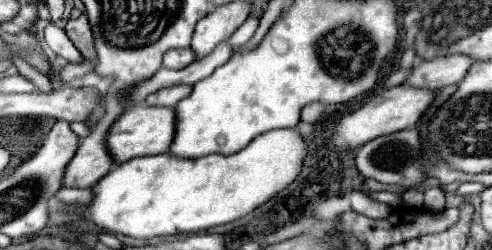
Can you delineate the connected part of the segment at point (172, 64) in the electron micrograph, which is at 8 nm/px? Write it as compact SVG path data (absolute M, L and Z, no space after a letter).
M170 49L170 51L164 53L162 65L166 69L182 69L182 67L186 67L192 61L194 61L192 49Z

